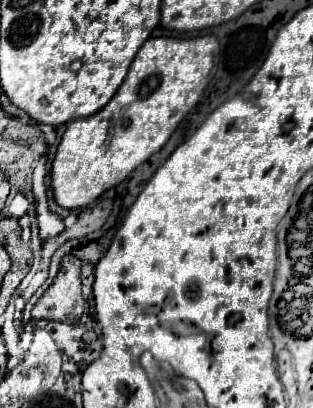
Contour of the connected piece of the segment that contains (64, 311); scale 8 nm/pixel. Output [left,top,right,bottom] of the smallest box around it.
[33,256,85,324]

